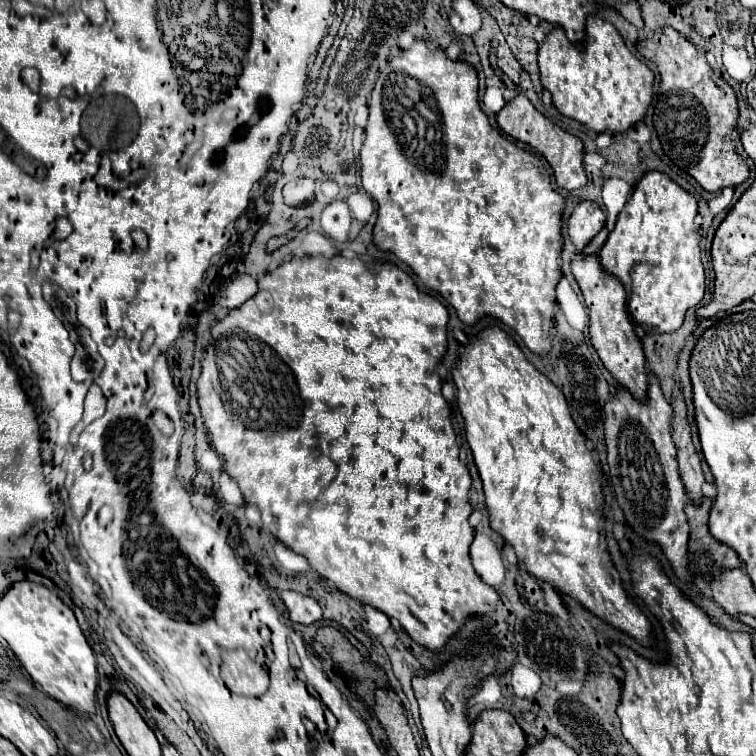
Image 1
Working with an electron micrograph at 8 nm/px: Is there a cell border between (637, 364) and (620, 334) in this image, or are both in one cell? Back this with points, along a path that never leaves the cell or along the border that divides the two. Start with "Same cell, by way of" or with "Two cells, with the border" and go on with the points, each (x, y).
Same cell, by way of (625, 351)

